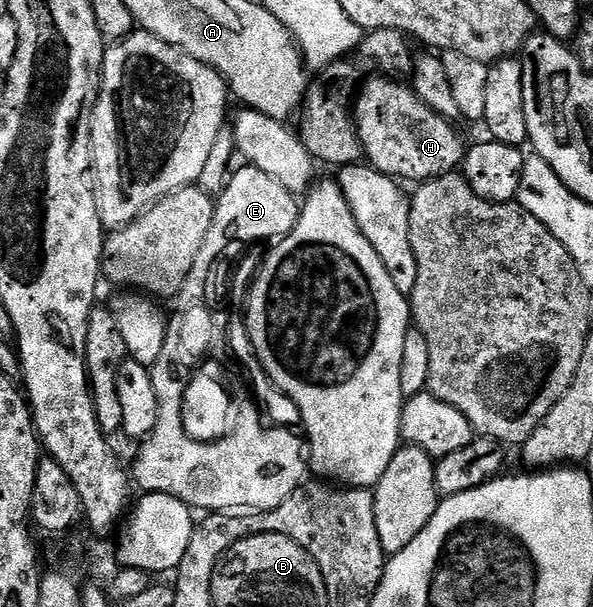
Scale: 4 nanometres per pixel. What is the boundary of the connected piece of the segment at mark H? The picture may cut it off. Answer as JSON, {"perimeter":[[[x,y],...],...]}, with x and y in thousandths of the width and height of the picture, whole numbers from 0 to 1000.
{"perimeter":[[[656,125],[614,130],[612,140],[599,157],[599,199],[602,222],[616,245],[621,272],[641,287],[654,287],[664,297],[691,293],[696,303],[723,298],[727,293],[745,293],[750,287],[766,285],[782,269],[788,234],[777,229],[766,203],[740,181],[732,181],[696,148],[695,140],[675,142],[675,133]]]}

